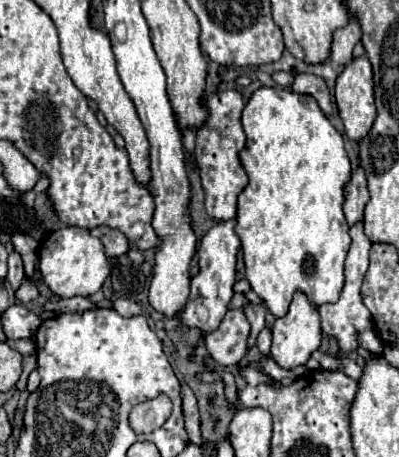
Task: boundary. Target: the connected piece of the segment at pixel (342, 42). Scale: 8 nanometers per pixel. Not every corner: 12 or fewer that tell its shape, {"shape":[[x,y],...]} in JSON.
{"shape":[[358,21],[332,35],[330,63],[346,65],[360,41]]}

